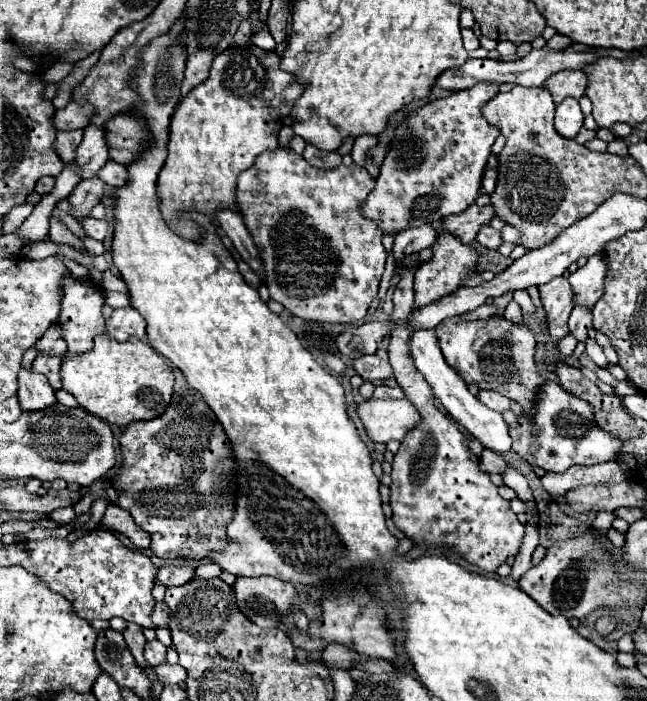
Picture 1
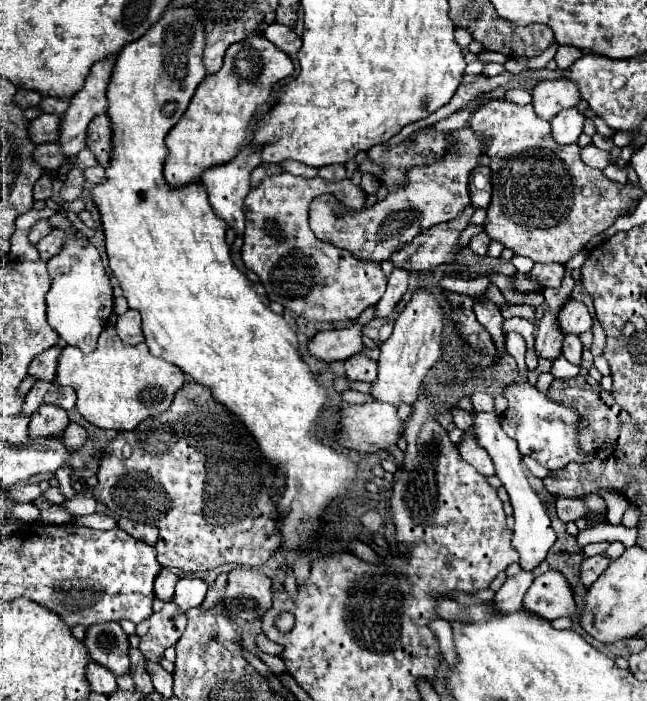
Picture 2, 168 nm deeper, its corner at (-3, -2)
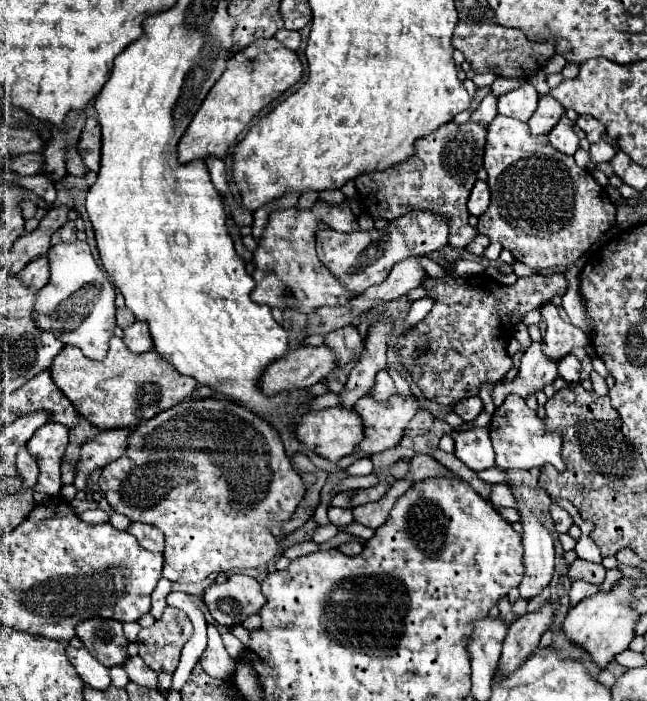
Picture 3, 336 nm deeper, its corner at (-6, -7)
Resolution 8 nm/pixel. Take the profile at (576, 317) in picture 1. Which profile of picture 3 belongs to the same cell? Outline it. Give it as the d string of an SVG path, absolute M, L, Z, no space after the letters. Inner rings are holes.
M567 355L567 357L563 357L559 361L559 377L565 379L565 383L567 383L569 389L579 383L579 373L581 373L581 363L579 363L577 357Z

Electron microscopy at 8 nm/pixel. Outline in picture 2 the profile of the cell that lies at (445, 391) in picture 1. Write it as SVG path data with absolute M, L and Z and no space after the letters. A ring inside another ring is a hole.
M472 410L472 430L476 436L476 442L490 454L494 466L496 466L496 476L502 480L502 486L508 490L510 494L510 502L514 508L514 538L512 544L514 548L520 552L520 566L524 570L532 570L536 568L548 554L550 546L556 540L556 534L550 526L550 518L544 510L542 500L538 498L538 494L532 490L532 486L528 484L524 472L522 472L522 454L518 452L514 440L510 440L510 436L506 436L506 432L502 430L500 424L500 416L496 412L474 412Z

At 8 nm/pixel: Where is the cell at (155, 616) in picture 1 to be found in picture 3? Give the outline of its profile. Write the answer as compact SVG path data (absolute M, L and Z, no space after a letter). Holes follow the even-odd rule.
M165 607L165 613L155 625L141 629L137 637L139 655L155 673L175 673L181 649L193 635L189 617L175 607Z

